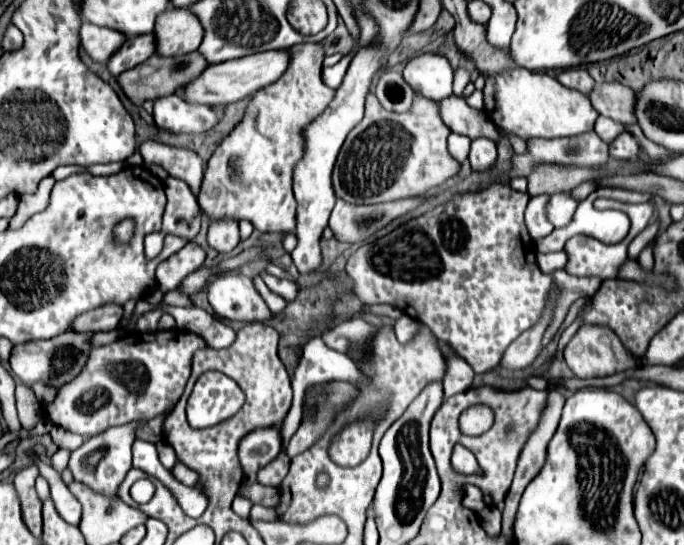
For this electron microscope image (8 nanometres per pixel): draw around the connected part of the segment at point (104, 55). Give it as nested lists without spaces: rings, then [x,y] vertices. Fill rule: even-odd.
[[[83,22],[81,26],[81,44],[85,52],[91,56],[91,60],[99,64],[107,64],[109,58],[123,46],[125,40],[127,40],[125,34],[111,28],[95,26],[91,22]]]

